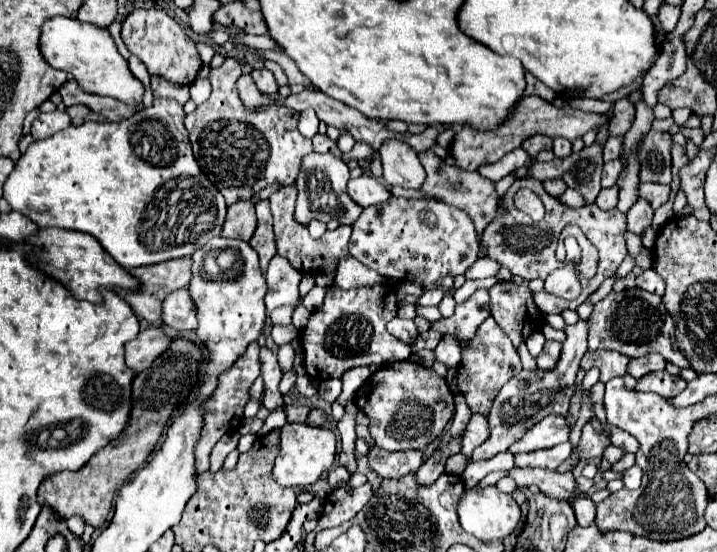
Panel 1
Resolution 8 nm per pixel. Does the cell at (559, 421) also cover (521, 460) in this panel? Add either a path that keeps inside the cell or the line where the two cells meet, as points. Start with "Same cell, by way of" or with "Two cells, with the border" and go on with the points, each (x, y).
Two cells, with the border (514, 454), (553, 448), (554, 446), (569, 441)

